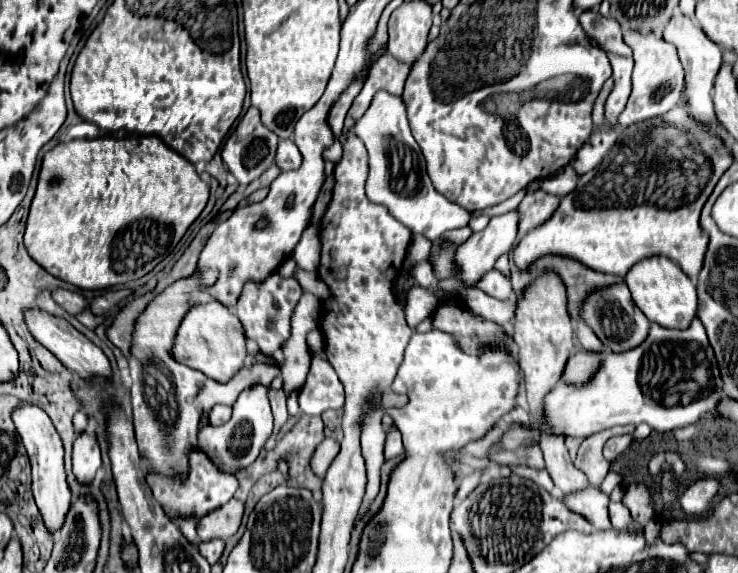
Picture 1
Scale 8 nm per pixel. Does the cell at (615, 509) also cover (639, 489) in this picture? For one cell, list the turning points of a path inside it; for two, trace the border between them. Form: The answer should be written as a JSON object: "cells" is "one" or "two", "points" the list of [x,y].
{"cells":"two","points":[[622,501],[622,504],[624,504],[624,506],[626,506],[626,508],[628,508],[628,510],[630,511],[632,518],[642,527]]}

